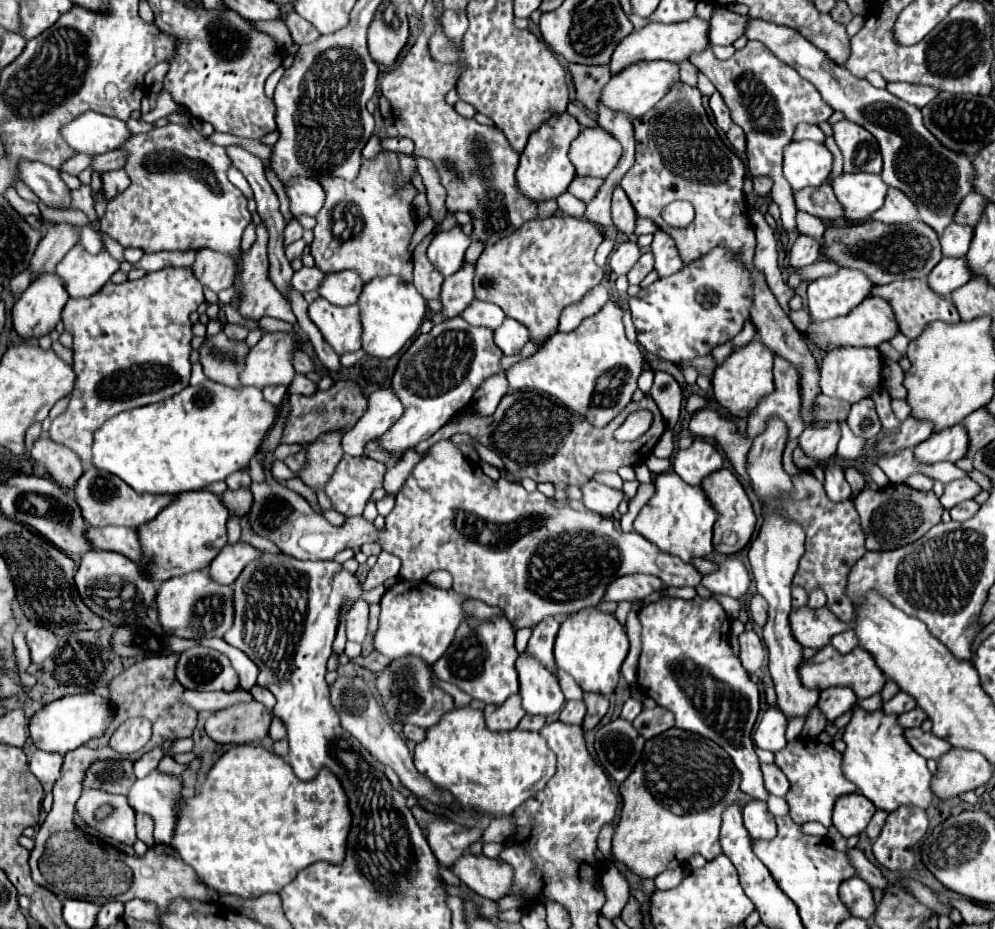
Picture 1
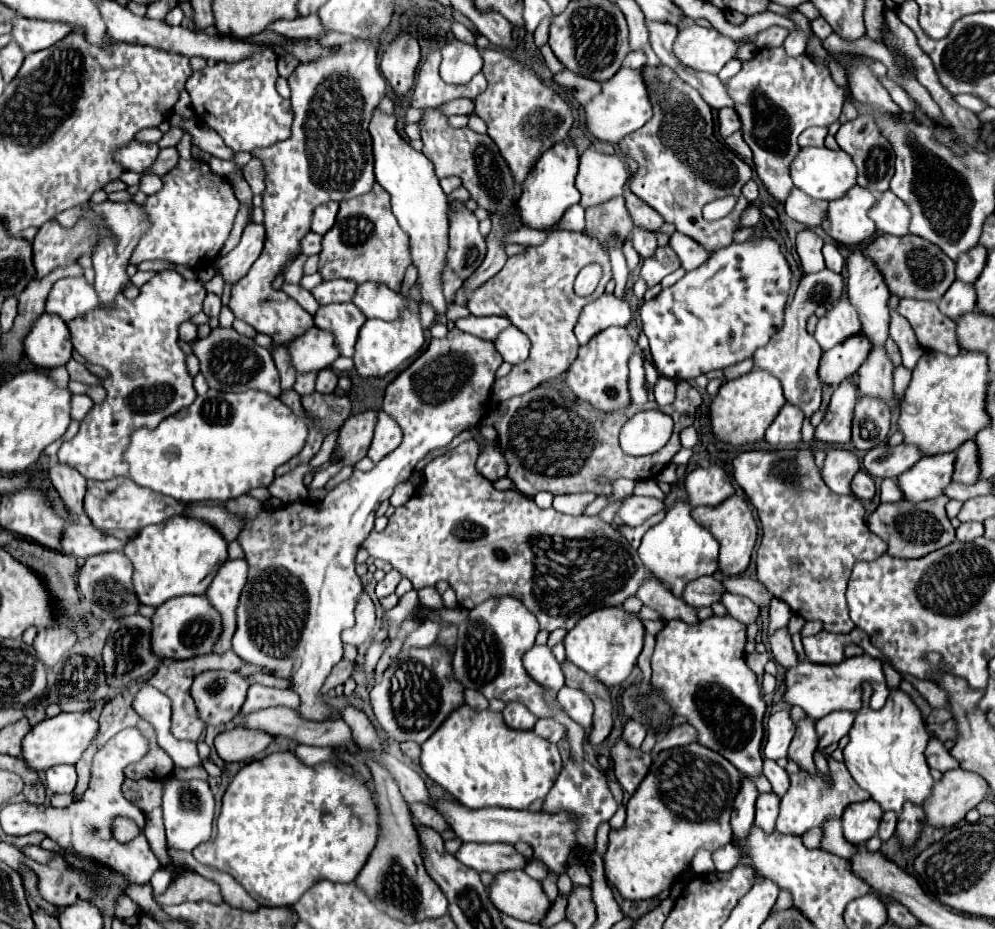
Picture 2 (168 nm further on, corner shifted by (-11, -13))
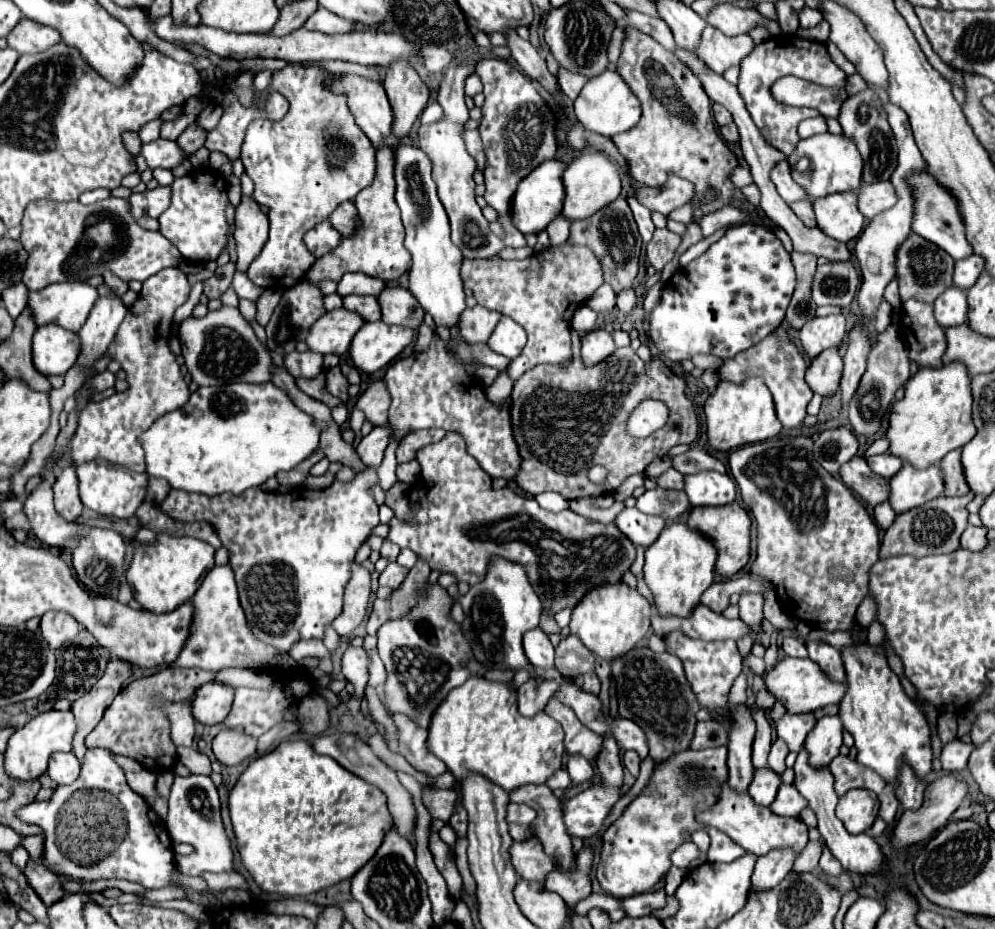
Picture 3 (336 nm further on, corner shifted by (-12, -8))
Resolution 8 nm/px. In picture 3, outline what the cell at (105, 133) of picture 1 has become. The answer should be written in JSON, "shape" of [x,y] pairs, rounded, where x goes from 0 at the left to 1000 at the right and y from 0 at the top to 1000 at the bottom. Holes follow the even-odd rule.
{"shape":[[[157,150],[153,154],[143,156],[143,167],[147,169],[147,175],[151,182],[157,182],[157,180],[175,182],[189,169],[179,158],[177,152],[165,152],[165,150]]]}

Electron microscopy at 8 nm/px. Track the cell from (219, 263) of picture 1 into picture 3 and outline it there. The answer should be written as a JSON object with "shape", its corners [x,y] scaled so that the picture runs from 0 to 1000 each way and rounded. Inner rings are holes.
{"shape":[[[243,210],[241,221],[237,223],[235,257],[239,268],[239,292],[247,294],[249,283],[255,281],[269,257],[269,234],[253,212]]]}

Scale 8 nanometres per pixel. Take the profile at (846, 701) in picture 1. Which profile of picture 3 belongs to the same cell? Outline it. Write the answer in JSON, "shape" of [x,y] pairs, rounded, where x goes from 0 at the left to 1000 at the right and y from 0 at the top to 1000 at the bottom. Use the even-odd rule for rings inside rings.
{"shape":[[[840,772],[822,774],[820,783],[812,789],[808,804],[812,808],[812,821],[818,828],[832,826],[832,821],[844,811],[846,804],[846,778]]]}

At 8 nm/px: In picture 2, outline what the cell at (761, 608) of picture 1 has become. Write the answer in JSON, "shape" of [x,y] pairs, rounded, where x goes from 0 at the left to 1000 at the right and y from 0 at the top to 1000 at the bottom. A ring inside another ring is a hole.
{"shape":[[[783,676],[773,685],[773,693],[775,693],[775,702],[781,715],[785,715],[787,719],[795,719],[801,715],[801,704],[797,700],[795,693],[795,682],[791,680],[791,676]]]}

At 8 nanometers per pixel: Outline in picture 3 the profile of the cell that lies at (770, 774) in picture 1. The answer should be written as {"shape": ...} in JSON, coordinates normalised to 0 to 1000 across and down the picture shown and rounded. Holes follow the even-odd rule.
{"shape":[[[780,795],[780,798],[776,800],[776,808],[774,808],[774,813],[772,813],[772,826],[776,826],[782,834],[786,834],[788,828],[790,828],[790,823],[788,823],[790,813],[792,813],[790,800],[786,800],[786,795]]]}

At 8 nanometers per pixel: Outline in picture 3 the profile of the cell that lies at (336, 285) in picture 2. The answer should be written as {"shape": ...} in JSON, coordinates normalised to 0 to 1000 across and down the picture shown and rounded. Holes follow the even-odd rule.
{"shape":[[[348,294],[344,298],[344,302],[340,302],[340,315],[344,320],[356,315],[356,318],[380,318],[380,313],[384,313],[384,309],[388,309],[388,305],[384,305],[384,300],[376,300],[364,294]]]}

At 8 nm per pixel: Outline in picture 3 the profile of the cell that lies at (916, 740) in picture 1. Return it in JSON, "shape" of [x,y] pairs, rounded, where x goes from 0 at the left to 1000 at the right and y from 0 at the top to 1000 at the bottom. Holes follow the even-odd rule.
{"shape":[[[965,795],[951,802],[947,806],[947,815],[945,815],[947,828],[949,830],[967,830],[971,826],[977,808],[979,808],[979,802],[977,800],[967,800]]]}

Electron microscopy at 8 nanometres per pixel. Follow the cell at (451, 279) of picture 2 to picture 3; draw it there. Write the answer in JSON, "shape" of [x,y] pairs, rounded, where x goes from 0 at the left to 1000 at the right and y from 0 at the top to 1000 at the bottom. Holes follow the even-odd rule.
{"shape":[[[571,262],[549,268],[537,279],[529,277],[525,281],[509,281],[498,274],[492,279],[466,279],[462,297],[466,309],[474,311],[478,324],[484,330],[501,335],[503,339],[509,339],[527,352],[531,369],[525,376],[525,382],[521,382],[511,395],[511,402],[517,410],[543,391],[573,391],[575,337],[607,305],[605,285],[599,274],[591,266],[575,266]]]}

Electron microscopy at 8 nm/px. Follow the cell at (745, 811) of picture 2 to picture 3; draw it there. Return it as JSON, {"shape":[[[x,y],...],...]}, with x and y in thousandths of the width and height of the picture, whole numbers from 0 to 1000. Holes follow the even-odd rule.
{"shape":[[[744,757],[738,765],[738,783],[734,783],[734,798],[732,798],[732,843],[740,851],[750,851],[756,834],[756,800],[760,791],[760,778],[754,770],[754,763]]]}

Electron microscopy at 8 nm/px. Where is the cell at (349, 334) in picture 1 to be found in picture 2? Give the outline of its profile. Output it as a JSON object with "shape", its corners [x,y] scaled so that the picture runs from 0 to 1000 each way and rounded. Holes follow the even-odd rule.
{"shape":[[[343,325],[323,329],[315,342],[319,353],[331,355],[337,362],[337,372],[341,375],[343,383],[355,385],[355,372],[363,351],[367,349],[367,340],[353,325]]]}

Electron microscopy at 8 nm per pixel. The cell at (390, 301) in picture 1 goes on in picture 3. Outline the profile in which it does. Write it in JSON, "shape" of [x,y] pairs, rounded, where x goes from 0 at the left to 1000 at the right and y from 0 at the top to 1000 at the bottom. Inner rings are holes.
{"shape":[[[386,346],[368,348],[354,365],[352,384],[362,399],[378,402],[392,393],[416,367],[416,361],[410,352],[388,350]]]}

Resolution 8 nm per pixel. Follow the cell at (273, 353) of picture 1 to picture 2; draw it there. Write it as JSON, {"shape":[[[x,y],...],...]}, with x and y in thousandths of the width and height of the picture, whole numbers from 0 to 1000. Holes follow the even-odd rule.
{"shape":[[[313,353],[305,362],[292,366],[288,370],[288,377],[292,394],[298,403],[321,400],[341,383],[341,377],[335,370],[335,362],[321,353]]]}

